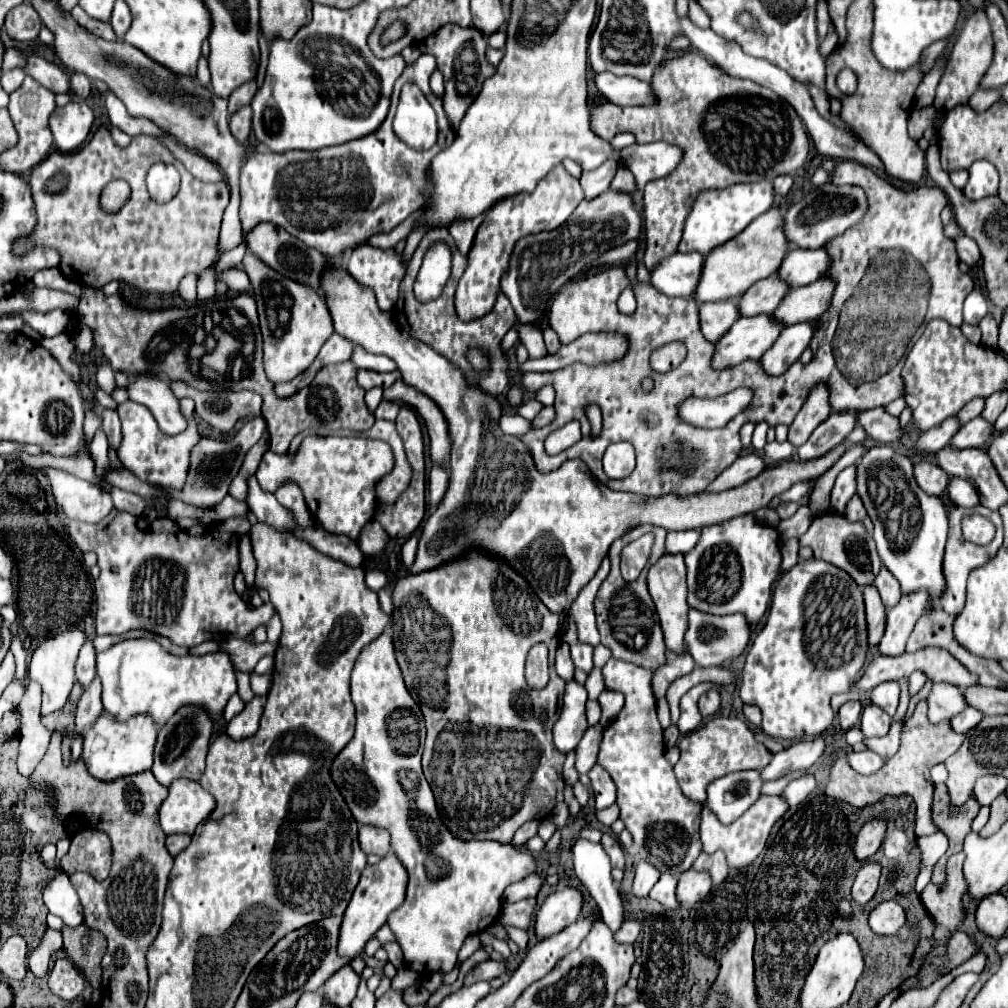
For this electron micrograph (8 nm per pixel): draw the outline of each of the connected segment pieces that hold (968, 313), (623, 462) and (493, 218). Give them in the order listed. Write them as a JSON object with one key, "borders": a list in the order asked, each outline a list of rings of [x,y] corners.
{"borders":[[[[979,289],[971,291],[971,293],[967,295],[965,307],[963,307],[965,323],[969,323],[969,325],[979,325],[979,321],[981,321],[987,313],[989,313],[989,309],[987,309],[987,299],[985,299],[985,295],[983,295]]],[[[627,441],[613,443],[603,457],[603,469],[611,479],[623,479],[635,469],[635,453],[633,445]]],[[[557,165],[537,183],[533,193],[519,193],[519,197],[509,197],[509,201],[499,201],[497,205],[493,205],[493,209],[489,209],[485,221],[481,223],[475,235],[473,247],[469,251],[469,265],[457,285],[457,293],[455,293],[457,315],[463,321],[471,321],[489,313],[501,289],[499,279],[509,267],[509,255],[513,251],[515,241],[531,233],[557,229],[557,225],[563,225],[571,217],[573,209],[577,209],[581,199],[585,199],[585,195],[579,185],[579,179],[571,177],[563,169],[563,165]]]]}

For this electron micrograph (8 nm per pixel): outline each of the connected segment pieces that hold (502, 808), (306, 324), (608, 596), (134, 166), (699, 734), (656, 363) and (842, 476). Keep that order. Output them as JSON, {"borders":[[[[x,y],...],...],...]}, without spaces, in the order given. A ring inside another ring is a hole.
{"borders":[[[[473,547],[471,551],[463,553],[459,559],[449,561],[445,565],[439,565],[437,569],[429,569],[425,573],[417,573],[417,575],[407,575],[397,579],[395,589],[393,589],[393,603],[395,603],[395,611],[393,611],[393,643],[395,643],[395,653],[397,653],[397,663],[401,667],[405,685],[411,693],[411,697],[415,699],[415,703],[421,707],[427,727],[427,739],[425,739],[423,751],[423,773],[435,793],[435,801],[437,801],[437,809],[441,813],[441,821],[445,823],[445,827],[457,835],[459,839],[471,841],[471,839],[495,839],[501,843],[511,843],[515,831],[531,821],[531,819],[543,819],[549,815],[549,811],[563,801],[563,777],[561,777],[561,769],[563,769],[563,761],[565,755],[561,755],[559,751],[555,751],[553,739],[551,739],[551,729],[557,721],[557,713],[559,713],[559,705],[561,705],[561,695],[565,689],[565,681],[551,669],[551,685],[547,685],[545,689],[531,689],[525,679],[523,679],[523,663],[527,657],[527,651],[531,645],[543,641],[543,643],[557,643],[559,645],[559,623],[561,623],[561,615],[551,613],[541,599],[533,593],[531,585],[527,583],[527,579],[517,573],[503,557],[497,557],[489,551],[477,549]],[[541,715],[547,715],[545,719],[541,719]]],[[[245,253],[243,269],[251,279],[253,295],[259,309],[265,373],[273,383],[289,381],[303,373],[313,363],[321,345],[331,337],[333,333],[331,313],[321,295],[317,293],[317,289],[313,289],[311,285],[301,285],[299,281],[293,281],[289,277],[283,277],[275,269],[269,269],[269,265],[265,265],[253,253]]],[[[650,524],[641,525],[611,545],[611,549],[609,549],[611,573],[601,583],[601,589],[599,589],[597,601],[595,601],[595,613],[597,613],[597,629],[601,633],[601,643],[611,649],[615,659],[631,661],[635,665],[643,665],[643,667],[649,667],[655,671],[659,665],[665,663],[665,643],[663,643],[663,633],[661,633],[661,625],[659,625],[655,605],[653,605],[651,595],[647,591],[647,581],[645,581],[647,569],[631,585],[619,573],[621,549],[629,542],[651,532],[649,530],[652,527],[654,526]]],[[[99,127],[91,137],[91,141],[85,143],[75,153],[59,153],[59,151],[51,153],[45,161],[41,161],[41,165],[33,167],[29,187],[37,209],[37,229],[33,229],[29,237],[21,237],[21,241],[15,241],[13,253],[21,257],[21,253],[25,253],[25,249],[33,249],[33,245],[53,247],[61,255],[63,275],[79,285],[103,287],[109,281],[117,279],[143,291],[159,291],[159,293],[173,293],[187,273],[199,273],[213,263],[221,219],[229,203],[229,185],[225,181],[203,183],[195,179],[169,153],[167,147],[163,147],[149,135],[137,135],[133,137],[129,147],[121,149],[119,145],[115,145],[107,127]],[[157,161],[175,163],[177,171],[181,173],[181,191],[173,197],[173,201],[165,205],[153,201],[145,187],[145,173],[149,171],[149,165]],[[113,179],[125,179],[131,185],[131,199],[117,215],[105,215],[99,211],[99,193],[101,187],[105,187]]],[[[715,717],[707,721],[697,731],[685,735],[679,741],[681,759],[675,765],[675,777],[683,789],[683,793],[693,801],[705,801],[707,793],[705,787],[717,777],[723,777],[733,771],[743,769],[763,769],[771,761],[771,753],[755,741],[753,731],[747,727],[745,721],[737,717]]],[[[673,341],[673,343],[653,351],[653,355],[651,355],[651,367],[659,369],[659,371],[671,371],[683,359],[685,359],[685,345],[681,341]]],[[[855,467],[843,469],[837,475],[835,485],[833,485],[833,491],[831,491],[831,507],[829,507],[829,513],[835,513],[835,515],[843,515],[845,513],[845,505],[855,495],[855,485],[857,485],[855,483]]]]}

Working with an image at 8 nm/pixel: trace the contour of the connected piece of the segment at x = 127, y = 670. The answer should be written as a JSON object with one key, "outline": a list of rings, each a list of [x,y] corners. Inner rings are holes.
{"outline":[[[145,637],[125,639],[117,645],[111,645],[105,651],[101,651],[97,655],[97,675],[103,683],[105,711],[109,711],[115,719],[121,719],[121,721],[125,721],[131,715],[147,711],[153,715],[153,721],[157,725],[165,725],[165,721],[175,713],[175,709],[179,709],[185,703],[207,703],[207,709],[209,709],[209,713],[213,713],[213,719],[219,719],[225,703],[237,691],[233,665],[225,651],[199,656],[189,655],[189,661],[181,661],[181,657],[167,653],[155,639],[145,639]]]}

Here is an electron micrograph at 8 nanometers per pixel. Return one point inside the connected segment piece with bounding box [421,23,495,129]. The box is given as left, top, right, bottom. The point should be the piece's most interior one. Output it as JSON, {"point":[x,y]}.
{"point":[460,51]}

